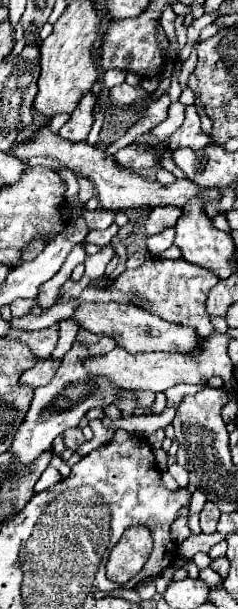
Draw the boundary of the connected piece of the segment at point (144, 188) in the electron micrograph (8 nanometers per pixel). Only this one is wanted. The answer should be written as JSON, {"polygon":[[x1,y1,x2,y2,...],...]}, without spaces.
{"polygon":[[46,127,46,129,40,129,38,135,36,135,32,141,16,147,16,157,20,157,22,161,28,161,28,159,38,157,38,155,58,159,64,167,74,169,74,171,82,173,84,177,92,179,94,185,96,185,96,189,98,189,100,205,102,205,102,209,108,209,108,211,144,209,144,211,148,213,150,209,154,209,154,207,158,207,158,205,184,207,184,205,188,203,188,199,192,199,192,197,202,197,202,201,216,201,216,199,222,197,218,189,200,189,196,183,192,183,192,181,188,181,188,179,178,179,178,181,174,181,172,185,160,185,158,181,148,181,148,179,144,179,142,175,134,173,132,169,120,167,112,157,106,155,104,149,92,147,92,145,88,145,88,143,72,143,72,141,66,141,66,139,58,137,56,133,52,133,48,127]]}

